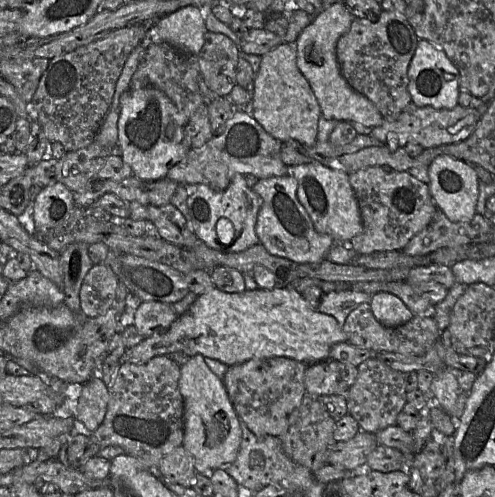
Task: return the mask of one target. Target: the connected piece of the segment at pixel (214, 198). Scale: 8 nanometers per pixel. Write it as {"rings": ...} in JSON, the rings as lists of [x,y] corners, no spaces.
{"rings":[[[233,174],[224,190],[215,190],[206,183],[187,186],[190,190],[187,206],[190,225],[199,240],[222,253],[240,253],[260,243],[256,223],[261,208],[260,197],[247,186],[245,177]]]}

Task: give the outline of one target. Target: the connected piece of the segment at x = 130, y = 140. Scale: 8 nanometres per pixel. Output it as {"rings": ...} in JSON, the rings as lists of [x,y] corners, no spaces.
{"rings":[[[154,87],[130,89],[120,98],[118,153],[131,167],[133,175],[145,181],[166,178],[168,171],[191,150],[189,118],[161,90]]]}

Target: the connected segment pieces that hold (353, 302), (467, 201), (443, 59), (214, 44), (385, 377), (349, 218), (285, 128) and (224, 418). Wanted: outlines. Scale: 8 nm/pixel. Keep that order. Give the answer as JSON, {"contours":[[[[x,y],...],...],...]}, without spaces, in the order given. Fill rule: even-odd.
{"contours":[[[[340,290],[324,293],[317,308],[321,313],[333,316],[342,326],[349,314],[360,304],[369,303],[372,295],[357,290]]],[[[449,155],[434,159],[428,170],[429,191],[438,209],[452,222],[470,222],[476,214],[479,179],[471,164]]],[[[419,40],[408,68],[411,104],[435,109],[453,109],[458,105],[460,74],[445,52],[427,40]]],[[[207,31],[197,55],[200,74],[208,87],[220,97],[229,97],[237,84],[239,46],[221,33]]],[[[372,358],[358,365],[358,375],[350,388],[348,414],[357,420],[361,431],[377,434],[397,424],[397,418],[407,404],[404,373],[392,369],[379,359]]],[[[317,161],[289,167],[298,183],[297,198],[310,216],[318,233],[327,234],[337,243],[348,245],[363,230],[359,204],[349,181],[349,174]]],[[[282,42],[262,55],[260,67],[255,73],[250,113],[269,135],[281,142],[295,140],[308,147],[317,143],[321,107],[309,82],[297,66],[293,43]]],[[[201,354],[178,364],[179,390],[184,405],[183,447],[192,457],[197,473],[210,473],[217,468],[226,467],[236,459],[241,444],[241,429],[239,417],[223,381],[206,365]]]]}

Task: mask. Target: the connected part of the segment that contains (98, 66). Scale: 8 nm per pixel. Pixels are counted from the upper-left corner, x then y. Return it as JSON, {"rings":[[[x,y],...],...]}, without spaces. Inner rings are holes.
{"rings":[[[144,24],[129,25],[50,59],[30,102],[32,119],[40,123],[50,142],[61,143],[68,152],[86,148],[96,140],[126,60],[149,28]]]}

